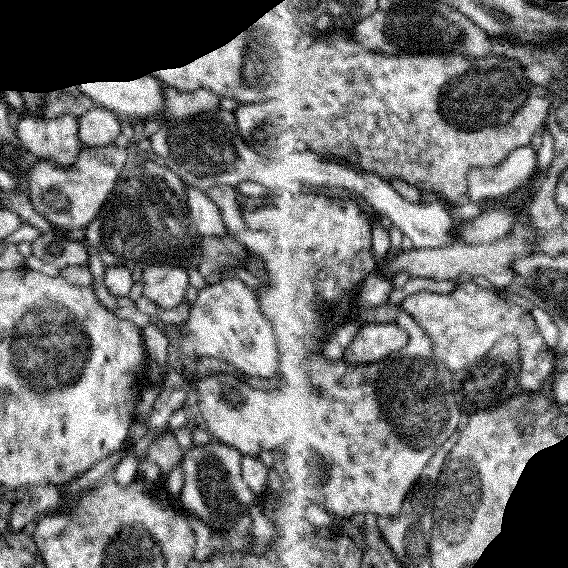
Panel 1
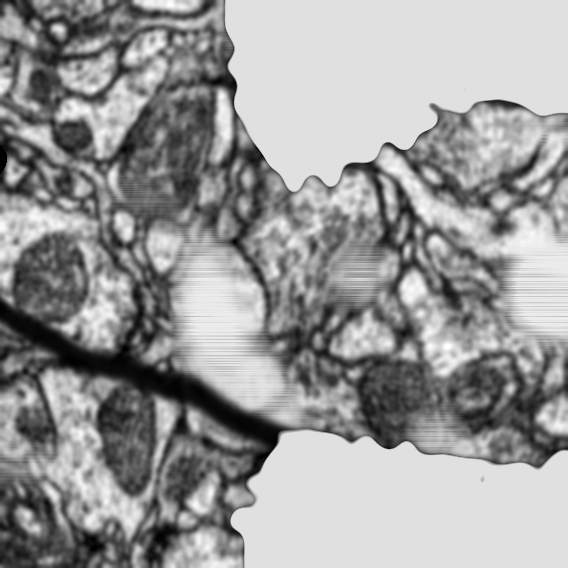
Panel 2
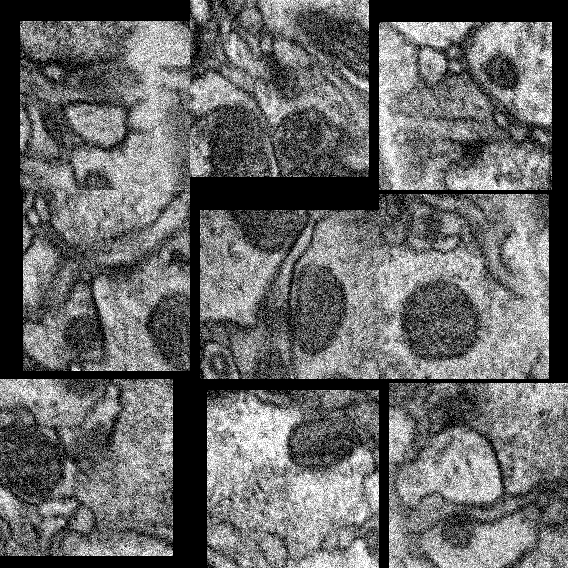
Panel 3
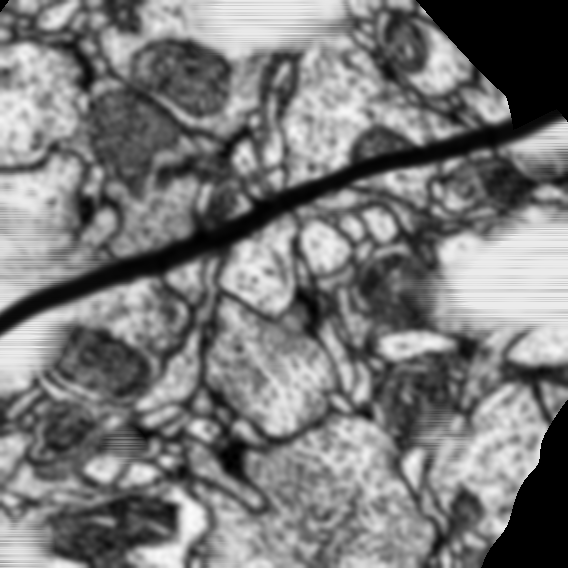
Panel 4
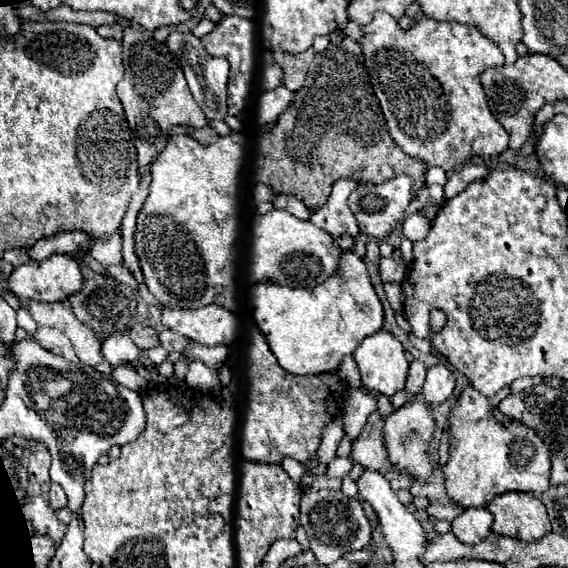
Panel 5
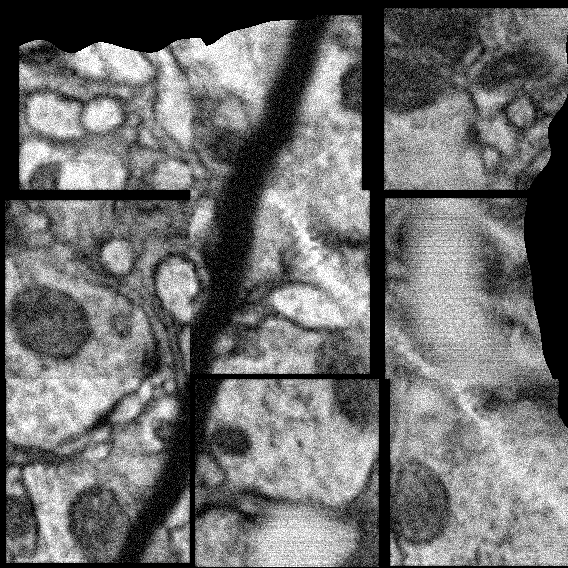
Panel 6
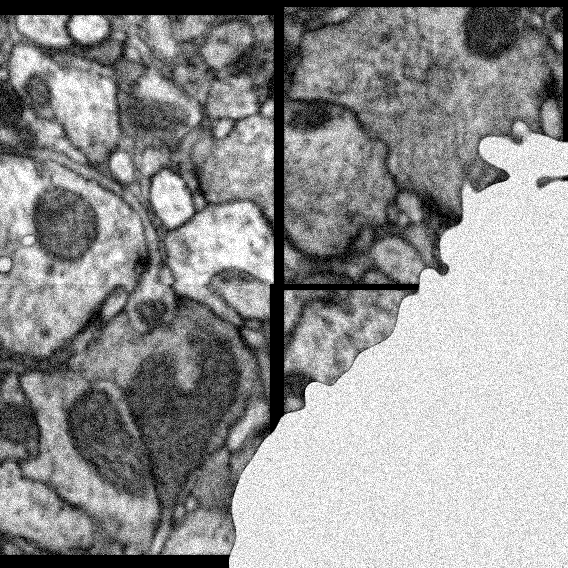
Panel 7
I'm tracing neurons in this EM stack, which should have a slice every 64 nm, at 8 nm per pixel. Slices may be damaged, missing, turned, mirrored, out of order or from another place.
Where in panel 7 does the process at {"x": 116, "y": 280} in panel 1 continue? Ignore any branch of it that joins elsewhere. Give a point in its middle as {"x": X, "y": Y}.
{"x": 121, "y": 167}

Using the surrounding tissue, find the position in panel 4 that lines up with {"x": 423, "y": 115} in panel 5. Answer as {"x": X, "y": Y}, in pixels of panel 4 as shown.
{"x": 203, "y": 77}

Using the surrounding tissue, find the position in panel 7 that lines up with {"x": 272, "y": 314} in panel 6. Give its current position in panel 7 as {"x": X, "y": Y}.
{"x": 372, "y": 267}

